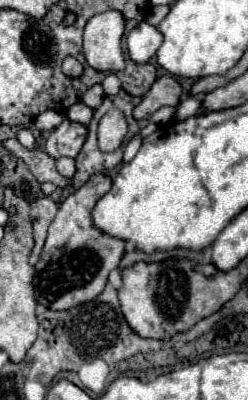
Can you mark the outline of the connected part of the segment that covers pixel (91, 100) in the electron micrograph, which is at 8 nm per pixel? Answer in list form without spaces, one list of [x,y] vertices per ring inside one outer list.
[[[95,84],[95,86],[91,86],[85,94],[83,94],[83,102],[89,106],[89,108],[99,108],[101,106],[101,102],[103,102],[103,88],[101,88],[101,84]]]

